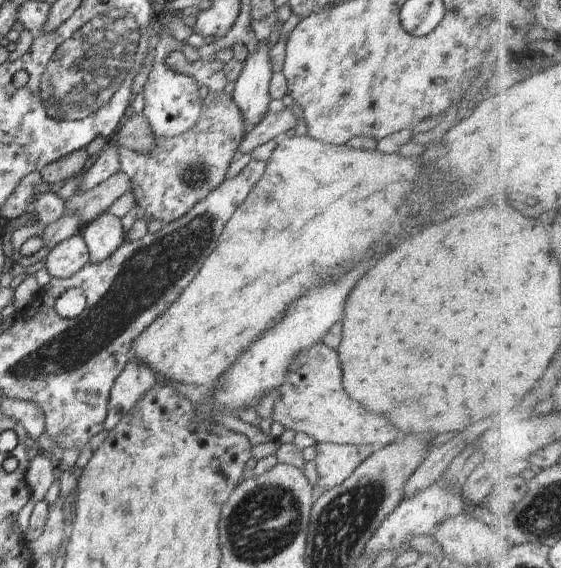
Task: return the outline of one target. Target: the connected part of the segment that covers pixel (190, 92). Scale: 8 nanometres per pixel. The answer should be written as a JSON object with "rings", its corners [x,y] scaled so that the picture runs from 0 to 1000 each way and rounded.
{"rings":[[[292,53],[285,60],[282,76],[273,85],[275,113],[271,113],[271,123],[267,123],[257,150],[257,190],[253,197],[260,204],[260,211],[264,211],[264,218],[267,218],[273,236],[289,239],[289,243],[307,243],[307,239],[328,236],[360,204],[360,171],[351,141],[303,121],[296,113],[296,104],[310,90],[323,90],[337,111],[346,111],[349,106],[358,104],[351,86],[342,85],[330,72],[314,70],[310,63],[303,63],[299,53]]]}

